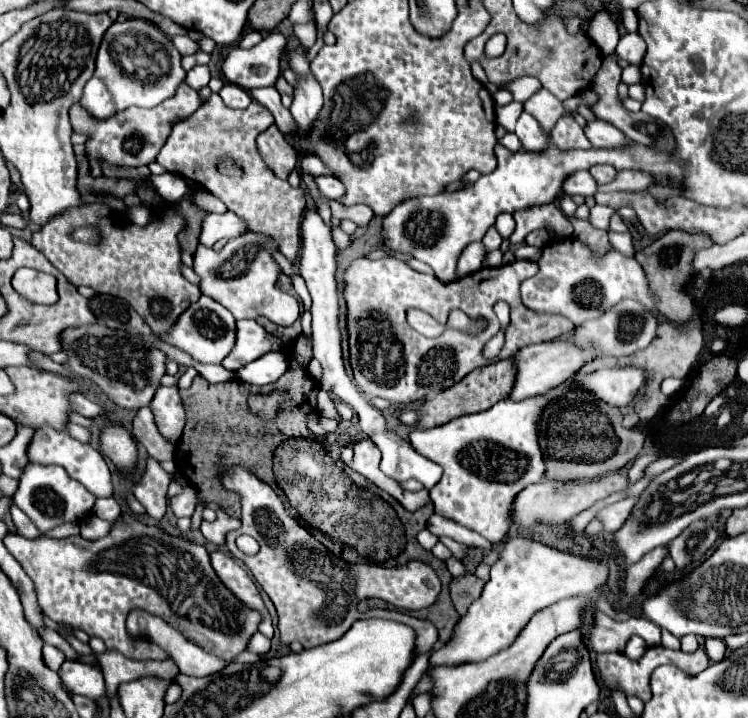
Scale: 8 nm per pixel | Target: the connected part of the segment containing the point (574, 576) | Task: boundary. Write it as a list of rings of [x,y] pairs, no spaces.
[[[531,538],[507,540],[499,560],[491,566],[491,580],[483,594],[469,606],[469,612],[455,624],[451,640],[431,656],[433,666],[479,662],[511,646],[527,620],[557,600],[597,592],[607,582],[607,562],[577,556],[573,552],[551,548]]]

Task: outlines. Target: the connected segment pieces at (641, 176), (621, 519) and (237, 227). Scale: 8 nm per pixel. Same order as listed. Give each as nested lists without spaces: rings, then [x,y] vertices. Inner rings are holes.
[[[639,170],[618,171],[616,178],[611,184],[601,186],[599,190],[609,192],[609,190],[643,190],[651,184],[651,178],[645,172]]]
[[[631,496],[631,498],[627,498],[627,500],[623,500],[623,502],[611,504],[611,506],[607,506],[605,510],[601,510],[601,512],[599,512],[599,518],[601,518],[603,524],[605,524],[605,530],[607,530],[607,532],[617,532],[617,530],[625,524],[625,520],[631,516],[633,506],[637,504],[637,500],[639,500],[639,496]]]
[[[207,214],[201,222],[199,242],[203,246],[213,246],[221,238],[235,238],[239,234],[243,234],[243,220],[237,214]]]

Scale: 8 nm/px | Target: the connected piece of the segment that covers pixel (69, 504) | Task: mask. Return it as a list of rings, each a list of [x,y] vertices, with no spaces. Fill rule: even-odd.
[[[27,462],[19,476],[19,488],[11,500],[35,522],[41,532],[47,532],[59,524],[81,522],[87,518],[97,498],[83,484],[73,480],[63,466],[37,466],[37,462]]]

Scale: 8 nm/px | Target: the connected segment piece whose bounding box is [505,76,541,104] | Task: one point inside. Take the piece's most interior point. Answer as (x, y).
(523, 88)

